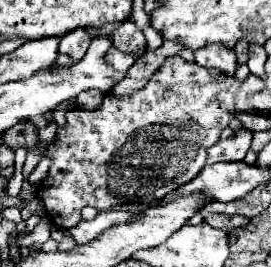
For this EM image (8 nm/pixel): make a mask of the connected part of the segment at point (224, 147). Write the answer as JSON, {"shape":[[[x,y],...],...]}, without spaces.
{"shape":[[[240,128],[240,130],[236,132],[236,138],[220,140],[216,146],[210,148],[206,164],[244,160],[246,152],[250,150],[250,142],[252,142],[252,132],[250,132],[248,128]]]}

